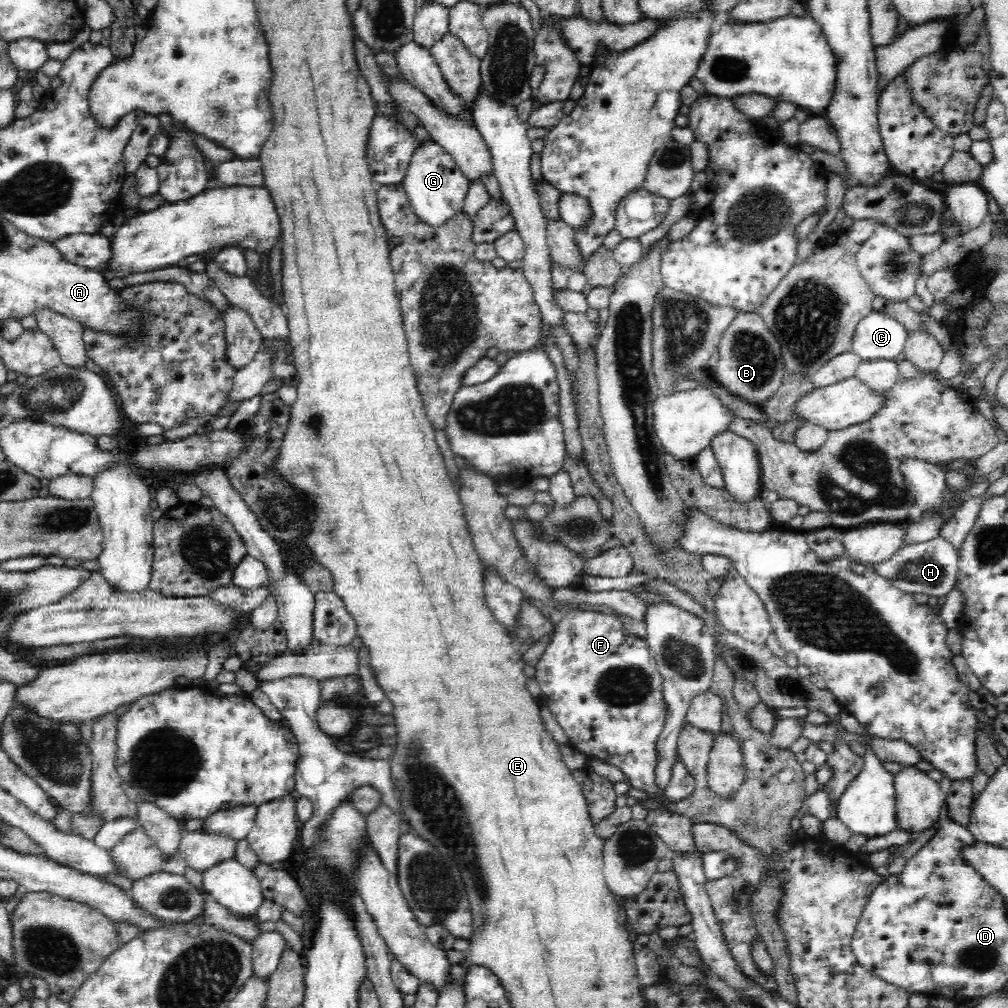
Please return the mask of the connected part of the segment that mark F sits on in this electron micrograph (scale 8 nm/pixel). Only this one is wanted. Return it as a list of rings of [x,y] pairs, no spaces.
[[[568,608],[555,625],[548,646],[535,666],[535,680],[542,689],[540,702],[548,707],[552,716],[569,738],[569,745],[588,759],[612,764],[626,775],[629,785],[644,790],[651,798],[664,802],[656,785],[655,769],[658,766],[658,738],[666,726],[668,710],[663,696],[662,675],[650,657],[644,639],[624,632],[620,617],[598,611]]]

